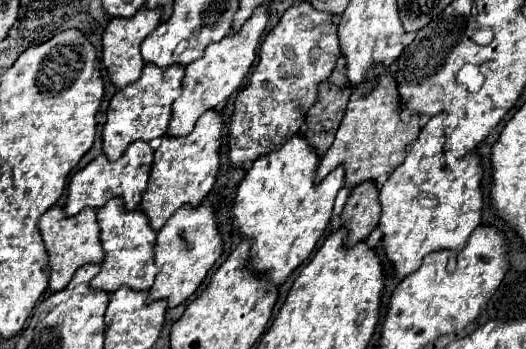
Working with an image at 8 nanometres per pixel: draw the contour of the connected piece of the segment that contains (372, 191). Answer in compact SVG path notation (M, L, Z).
M363 182L351 190L341 212L341 226L347 230L347 246L365 240L377 226L381 216L379 190L373 182Z

